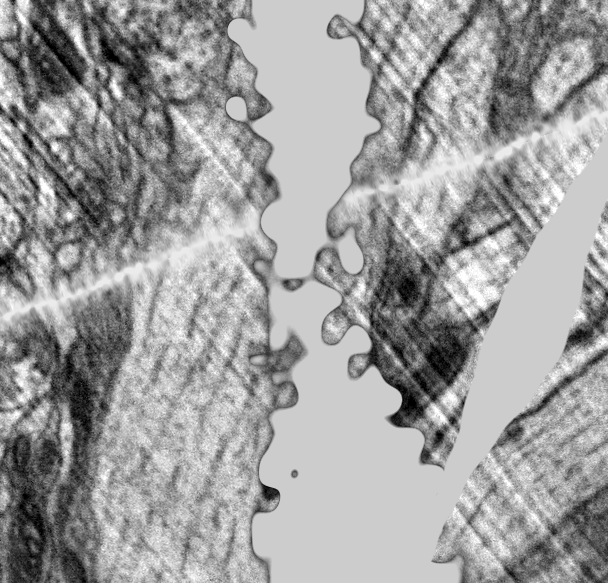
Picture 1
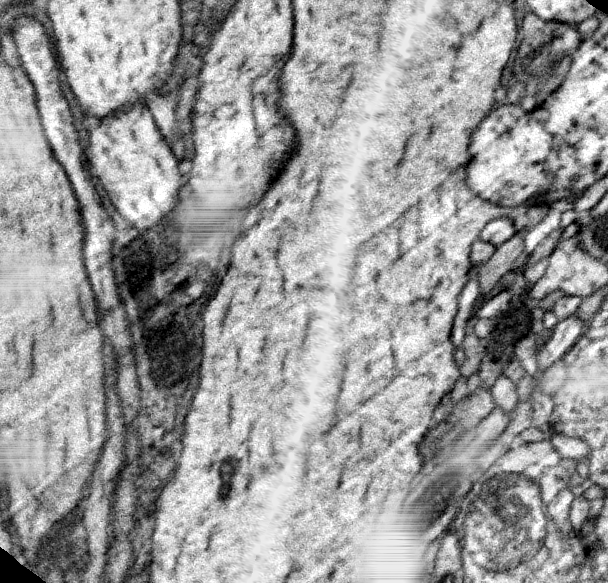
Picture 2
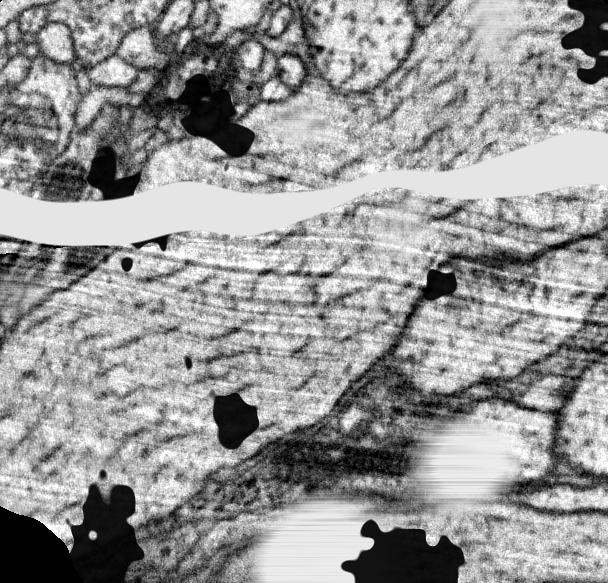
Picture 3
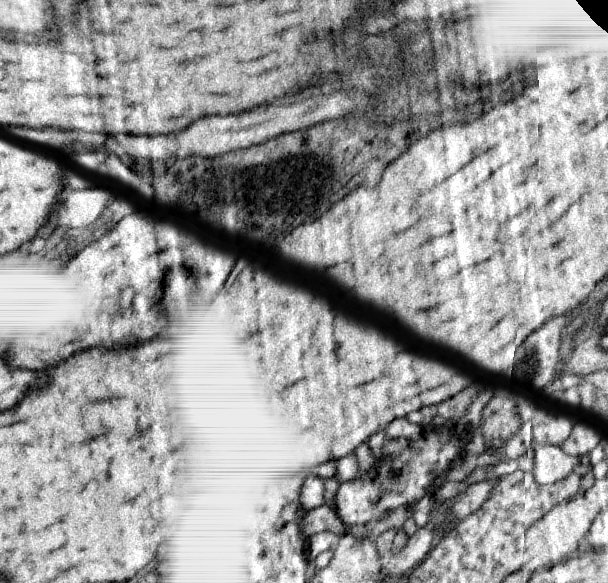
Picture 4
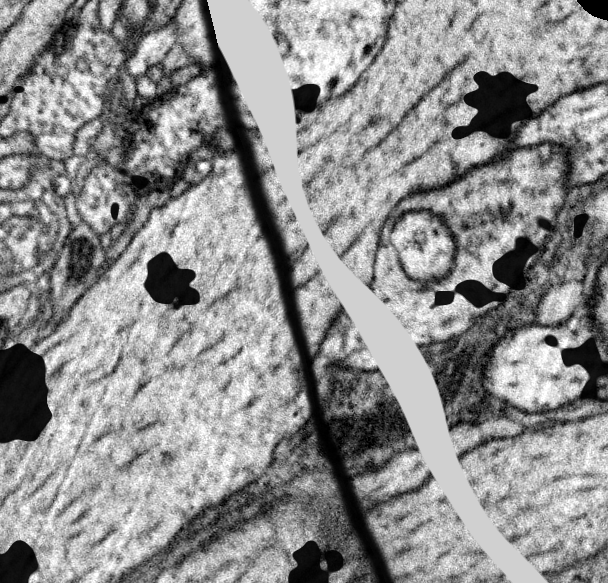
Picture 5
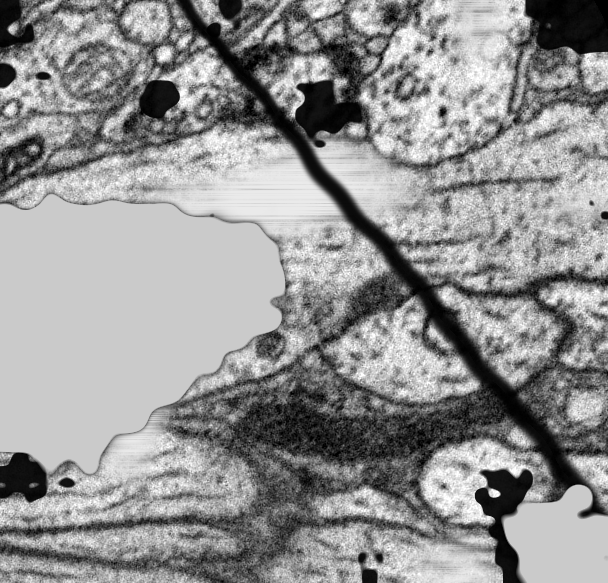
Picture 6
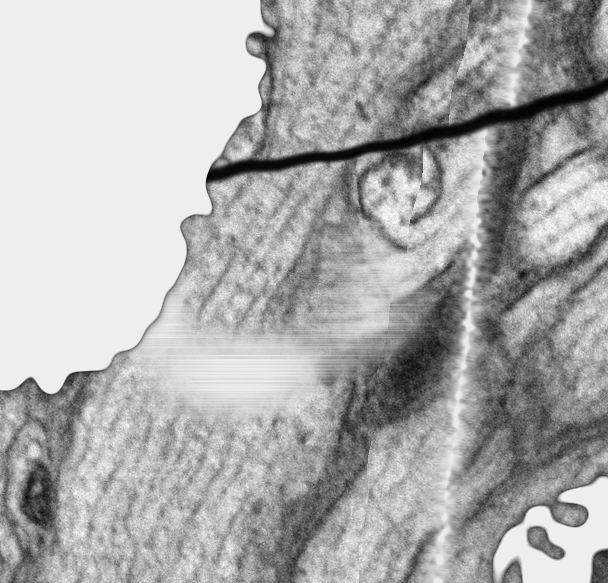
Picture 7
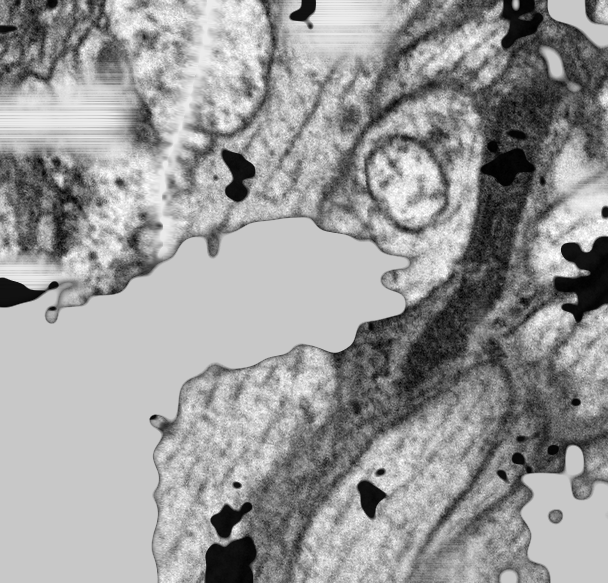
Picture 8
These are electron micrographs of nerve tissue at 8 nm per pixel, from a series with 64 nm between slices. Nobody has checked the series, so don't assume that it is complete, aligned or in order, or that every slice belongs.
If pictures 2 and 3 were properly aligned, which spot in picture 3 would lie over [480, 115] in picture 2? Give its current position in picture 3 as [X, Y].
[407, 47]

